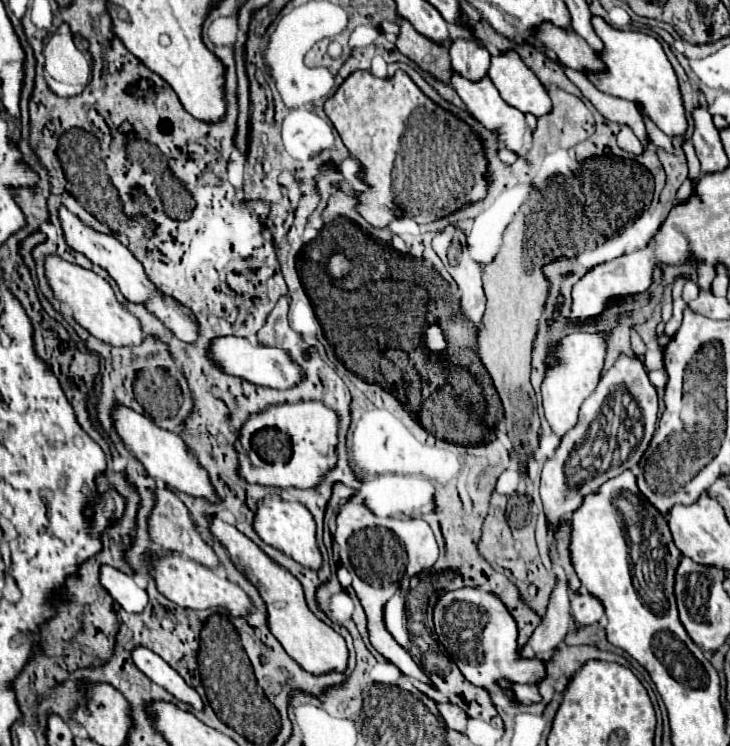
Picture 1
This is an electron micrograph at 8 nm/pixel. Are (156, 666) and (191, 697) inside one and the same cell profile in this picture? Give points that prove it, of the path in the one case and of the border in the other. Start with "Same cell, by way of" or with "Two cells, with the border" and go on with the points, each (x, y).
Same cell, by way of (171, 685)

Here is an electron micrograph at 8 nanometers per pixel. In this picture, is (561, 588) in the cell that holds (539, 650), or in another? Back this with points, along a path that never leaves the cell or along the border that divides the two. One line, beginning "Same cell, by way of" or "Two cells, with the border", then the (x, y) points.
Same cell, by way of (557, 619)

